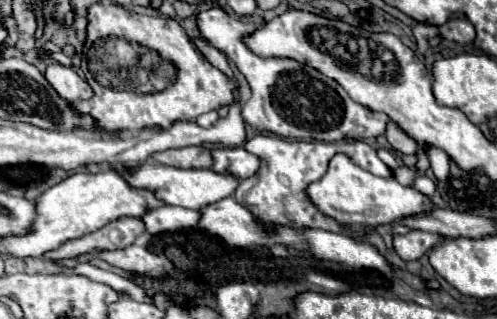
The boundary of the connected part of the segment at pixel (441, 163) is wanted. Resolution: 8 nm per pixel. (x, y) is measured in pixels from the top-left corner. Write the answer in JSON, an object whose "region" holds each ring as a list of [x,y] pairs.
{"region":[[[430,147],[430,167],[432,167],[432,173],[438,181],[444,181],[450,173],[450,163],[452,159],[438,147]]]}

